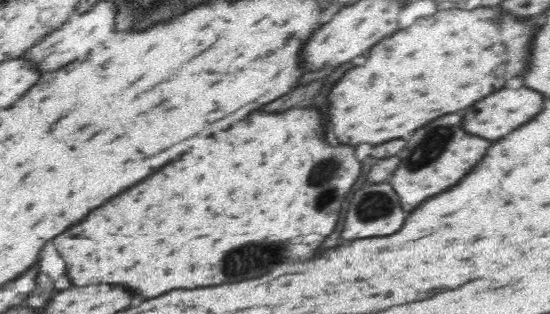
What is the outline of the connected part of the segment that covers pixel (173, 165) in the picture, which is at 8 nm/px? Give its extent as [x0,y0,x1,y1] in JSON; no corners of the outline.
[54,106,362,296]

